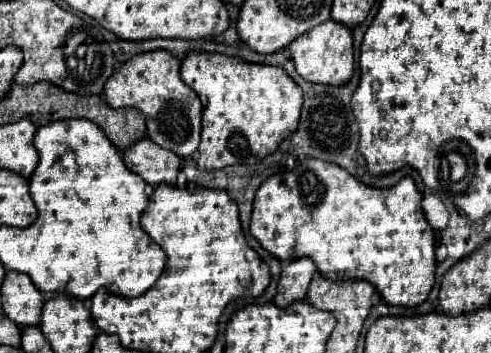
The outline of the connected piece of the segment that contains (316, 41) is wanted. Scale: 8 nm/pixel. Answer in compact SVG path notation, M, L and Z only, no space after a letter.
M322 23L308 31L308 35L300 35L300 39L292 41L290 57L296 65L296 71L310 83L320 85L344 85L354 75L354 49L352 49L352 31L340 27L338 23Z

